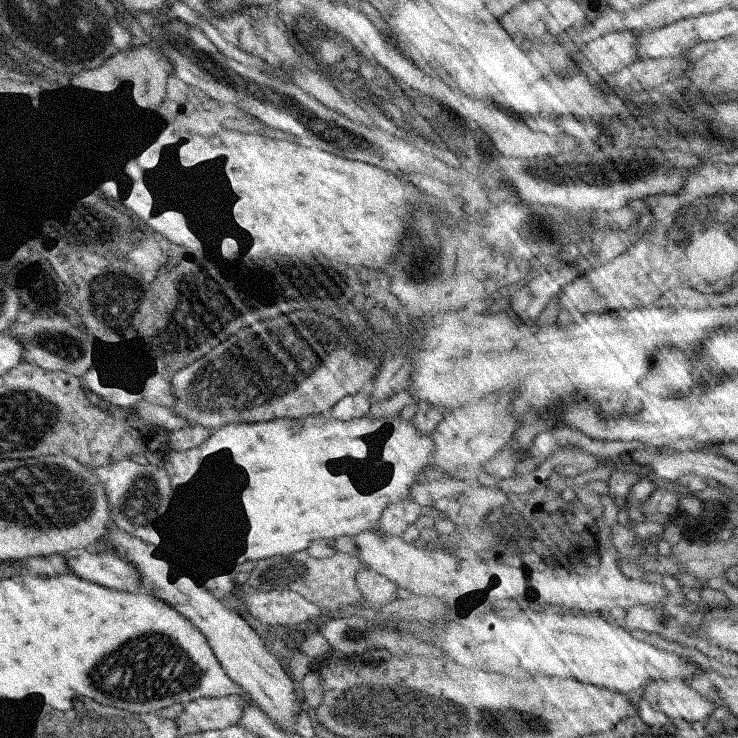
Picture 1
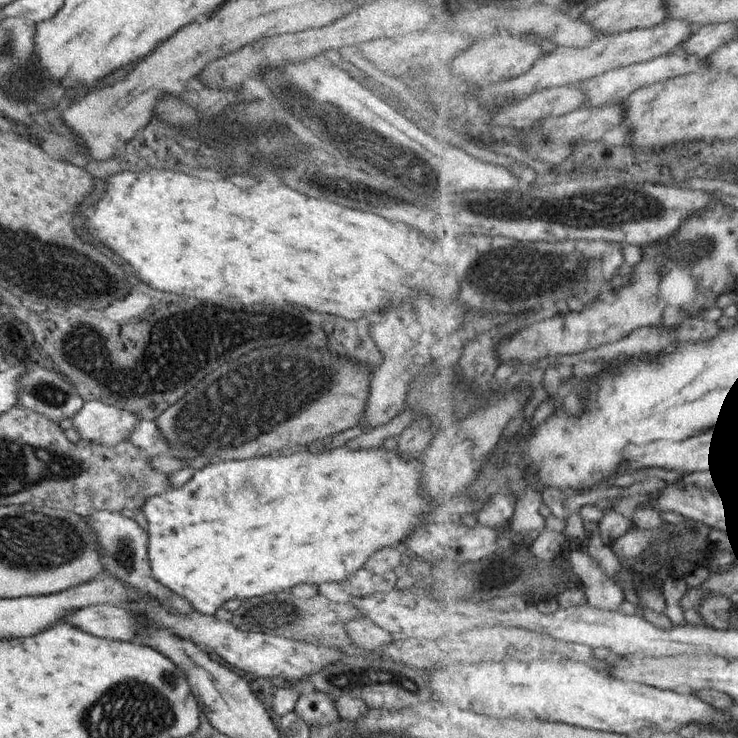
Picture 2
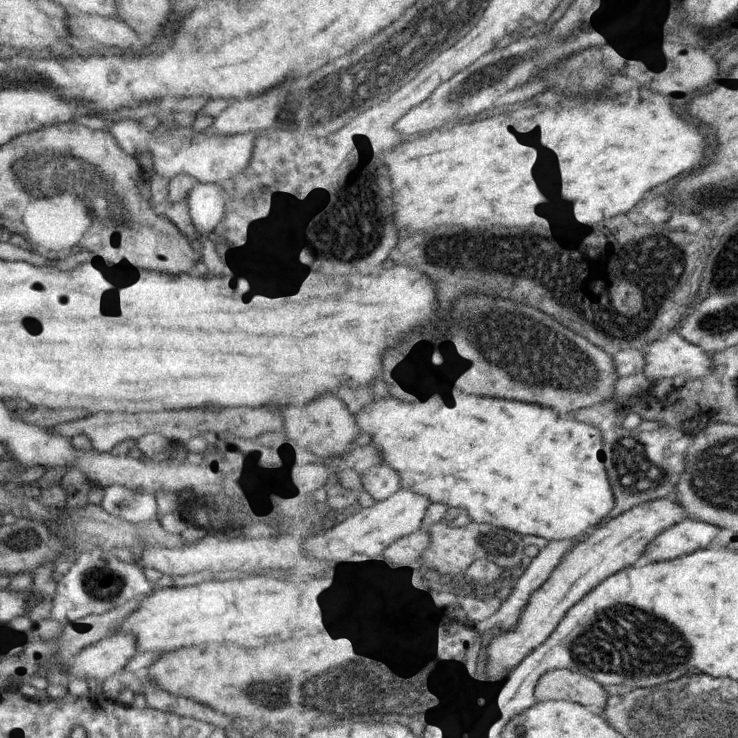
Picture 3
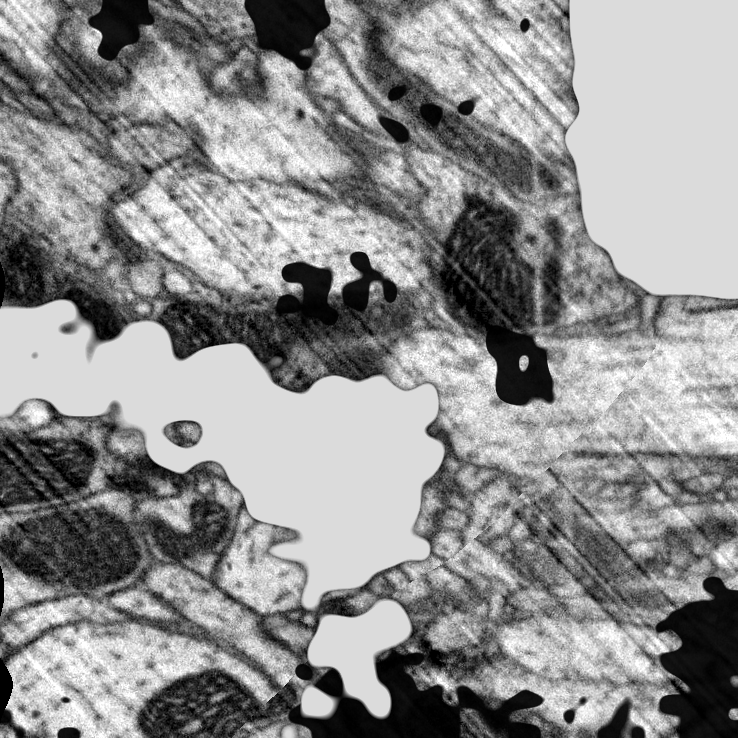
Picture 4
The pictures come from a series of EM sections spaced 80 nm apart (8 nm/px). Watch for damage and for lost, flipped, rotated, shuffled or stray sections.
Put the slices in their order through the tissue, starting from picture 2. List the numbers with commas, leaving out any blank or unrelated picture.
2, 1, 3, 4

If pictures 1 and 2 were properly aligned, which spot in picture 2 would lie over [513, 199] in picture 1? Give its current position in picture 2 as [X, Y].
[483, 239]

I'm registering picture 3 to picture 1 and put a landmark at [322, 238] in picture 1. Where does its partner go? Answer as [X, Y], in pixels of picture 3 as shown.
[452, 208]

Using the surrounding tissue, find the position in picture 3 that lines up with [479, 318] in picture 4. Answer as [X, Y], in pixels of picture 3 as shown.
[361, 249]

